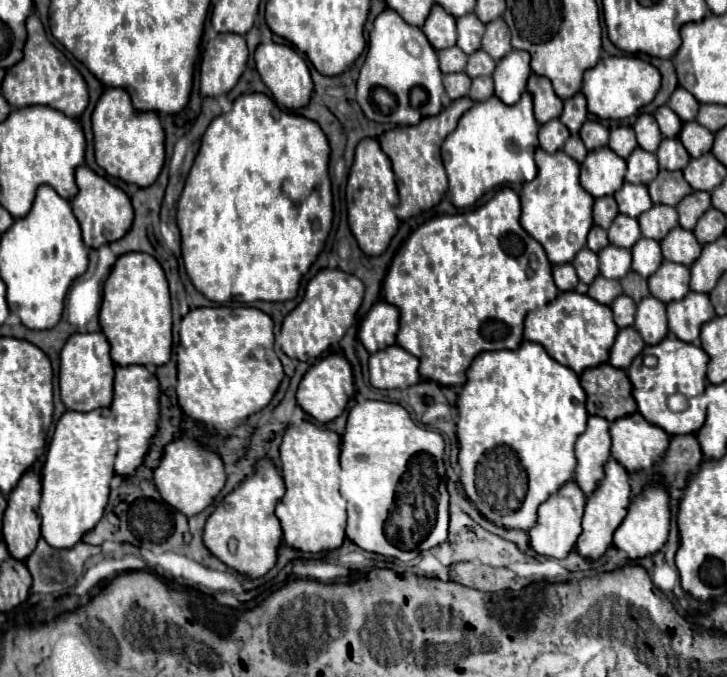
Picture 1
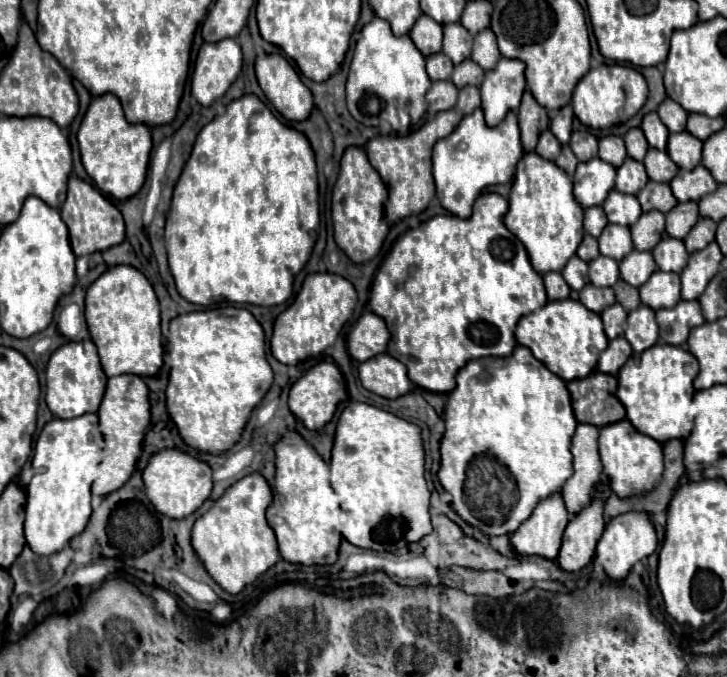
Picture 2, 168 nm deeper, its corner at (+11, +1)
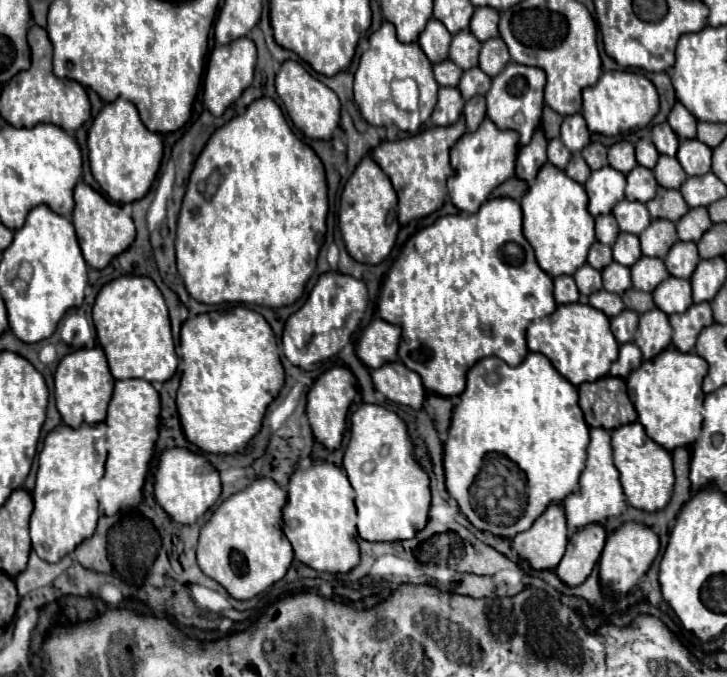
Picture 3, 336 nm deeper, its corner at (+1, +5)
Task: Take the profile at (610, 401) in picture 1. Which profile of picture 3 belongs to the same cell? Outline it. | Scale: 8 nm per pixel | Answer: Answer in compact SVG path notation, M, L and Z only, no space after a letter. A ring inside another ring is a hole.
M605 375L599 381L579 385L579 405L589 427L603 427L611 431L637 419L621 377Z

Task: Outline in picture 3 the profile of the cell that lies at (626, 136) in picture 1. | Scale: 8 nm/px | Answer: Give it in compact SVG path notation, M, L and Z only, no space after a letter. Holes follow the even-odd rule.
M619 141L609 147L609 165L621 173L629 173L637 161L635 161L635 147L629 141Z

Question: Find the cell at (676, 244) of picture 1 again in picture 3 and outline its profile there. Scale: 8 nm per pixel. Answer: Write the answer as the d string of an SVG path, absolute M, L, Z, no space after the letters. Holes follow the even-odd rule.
M677 241L671 251L665 257L665 265L667 271L673 277L681 277L681 279L689 279L693 269L699 263L699 253L697 253L697 245L695 243L687 243L687 241Z

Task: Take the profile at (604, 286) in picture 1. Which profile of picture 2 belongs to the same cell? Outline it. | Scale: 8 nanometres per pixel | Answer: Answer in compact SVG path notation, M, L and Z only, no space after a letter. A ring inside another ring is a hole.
M585 285L585 289L579 291L579 301L593 313L601 313L603 309L611 307L615 303L613 289L597 289L595 285Z

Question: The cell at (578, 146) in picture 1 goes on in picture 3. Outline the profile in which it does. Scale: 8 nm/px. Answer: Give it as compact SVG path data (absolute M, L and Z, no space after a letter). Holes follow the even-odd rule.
M573 153L573 155L571 155L571 161L569 161L567 169L565 169L565 173L567 173L573 181L577 181L577 183L583 185L583 183L587 181L591 169L589 169L589 165L585 163L585 159L581 157L581 153Z

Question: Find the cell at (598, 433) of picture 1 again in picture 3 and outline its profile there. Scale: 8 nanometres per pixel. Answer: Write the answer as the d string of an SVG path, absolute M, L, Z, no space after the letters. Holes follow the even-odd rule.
M591 429L589 433L591 433L591 443L587 447L587 465L579 479L579 491L571 493L563 501L569 533L589 523L603 523L607 517L615 517L625 511L625 497L619 483L619 473L611 457L611 435L607 429Z

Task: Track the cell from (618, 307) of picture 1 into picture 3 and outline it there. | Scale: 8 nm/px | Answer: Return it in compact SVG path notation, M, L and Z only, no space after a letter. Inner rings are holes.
M625 309L623 313L619 313L619 317L613 317L611 319L611 331L613 331L615 339L619 343L633 341L635 331L637 331L637 321L639 321L639 315L631 309Z

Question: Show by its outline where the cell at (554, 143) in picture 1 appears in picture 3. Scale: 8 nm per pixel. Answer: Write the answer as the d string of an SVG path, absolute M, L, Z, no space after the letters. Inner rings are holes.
M551 139L549 147L547 147L547 157L549 157L549 163L553 163L559 169L565 169L565 165L567 165L567 161L571 157L571 151L563 145L563 141Z

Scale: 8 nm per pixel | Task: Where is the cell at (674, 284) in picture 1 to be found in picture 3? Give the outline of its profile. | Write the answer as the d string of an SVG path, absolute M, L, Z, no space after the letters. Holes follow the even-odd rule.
M669 277L667 281L659 283L657 289L653 291L653 301L667 315L683 313L693 303L691 301L691 283L689 283L689 279Z

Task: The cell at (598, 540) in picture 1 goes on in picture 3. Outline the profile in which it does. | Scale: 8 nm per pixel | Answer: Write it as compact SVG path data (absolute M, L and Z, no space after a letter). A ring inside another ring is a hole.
M589 523L583 529L577 529L569 537L567 551L555 569L561 581L565 581L571 587L581 585L597 565L605 547L605 539L607 533L599 523Z

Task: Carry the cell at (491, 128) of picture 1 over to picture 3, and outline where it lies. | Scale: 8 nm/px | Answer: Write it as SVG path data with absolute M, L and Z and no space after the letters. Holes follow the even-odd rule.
M485 117L475 133L465 133L451 147L453 175L447 181L449 197L459 211L477 213L479 207L489 199L489 193L503 181L515 177L515 161L519 151L519 133L513 129L497 129L495 123Z

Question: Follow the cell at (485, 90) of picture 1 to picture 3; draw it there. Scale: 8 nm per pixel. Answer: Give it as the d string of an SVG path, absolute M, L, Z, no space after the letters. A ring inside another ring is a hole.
M477 95L473 99L469 99L465 103L465 111L463 111L465 119L467 119L467 129L475 131L479 127L479 123L485 119L485 97Z

